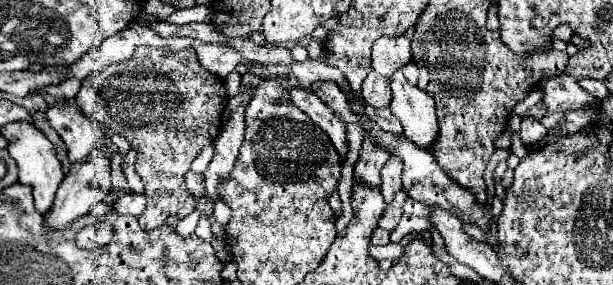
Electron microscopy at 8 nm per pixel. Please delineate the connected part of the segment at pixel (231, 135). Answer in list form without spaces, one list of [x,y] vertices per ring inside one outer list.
[[[244,102],[244,106],[240,106],[236,112],[232,112],[230,122],[220,128],[220,134],[218,134],[218,138],[216,138],[216,142],[214,142],[214,158],[210,160],[210,164],[208,164],[206,172],[204,172],[204,176],[206,176],[206,180],[204,180],[206,196],[208,196],[212,202],[220,200],[220,182],[226,182],[228,176],[232,176],[234,160],[236,160],[236,156],[238,156],[238,148],[240,148],[242,142],[244,142],[244,108],[246,108],[246,104],[248,104],[248,102]]]

